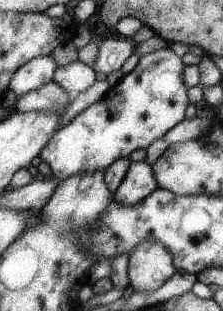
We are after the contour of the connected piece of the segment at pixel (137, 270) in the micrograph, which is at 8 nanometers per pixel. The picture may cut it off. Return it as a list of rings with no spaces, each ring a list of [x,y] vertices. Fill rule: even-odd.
[[[153,239],[139,243],[128,255],[129,285],[137,293],[157,291],[177,271],[170,251]]]

